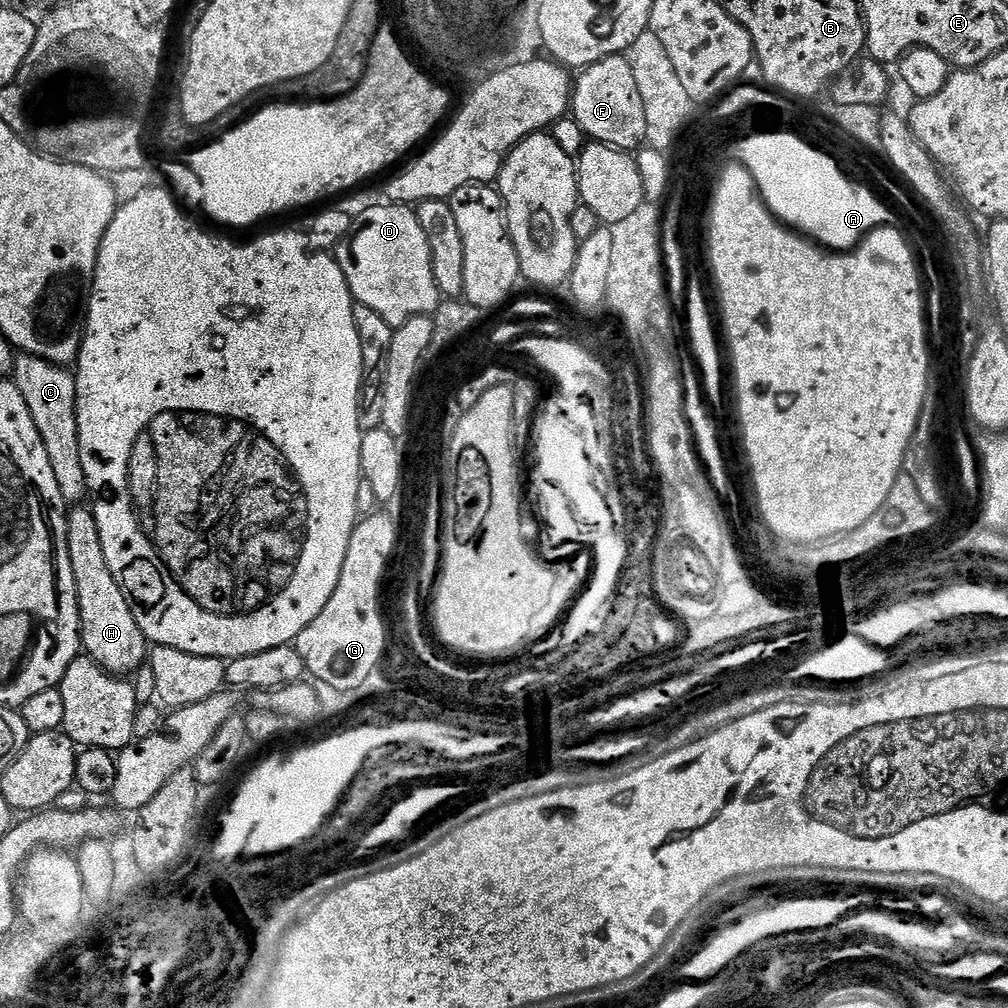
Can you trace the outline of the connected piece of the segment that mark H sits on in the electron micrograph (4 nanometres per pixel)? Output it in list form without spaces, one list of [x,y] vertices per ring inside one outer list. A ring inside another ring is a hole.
[[[76,506],[68,512],[68,553],[70,554],[70,566],[76,583],[76,601],[80,607],[80,622],[82,625],[82,648],[91,656],[105,672],[121,678],[131,677],[131,672],[140,668],[140,663],[145,663],[150,652],[149,641],[145,640],[138,622],[128,605],[128,599],[124,597],[124,591],[114,582],[114,574],[110,574],[110,566],[106,566],[106,554],[102,554],[102,542],[98,538],[98,526],[96,519],[92,517],[87,507]]]

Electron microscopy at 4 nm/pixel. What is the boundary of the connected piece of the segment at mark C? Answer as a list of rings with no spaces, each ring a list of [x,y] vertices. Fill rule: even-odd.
[[[20,354],[16,357],[14,382],[22,398],[26,398],[26,406],[34,418],[34,426],[38,426],[38,434],[46,446],[46,454],[50,454],[50,467],[54,470],[54,478],[58,478],[58,486],[65,501],[83,501],[80,499],[85,499],[88,484],[84,480],[80,457],[76,421],[76,380],[73,373],[67,367],[51,364],[37,356]]]

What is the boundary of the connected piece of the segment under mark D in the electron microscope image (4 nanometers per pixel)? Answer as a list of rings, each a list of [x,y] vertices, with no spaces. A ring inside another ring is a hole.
[[[379,202],[354,220],[350,239],[335,249],[336,261],[352,292],[353,301],[370,306],[394,330],[415,316],[435,313],[442,301],[432,269],[432,251],[411,207]]]

